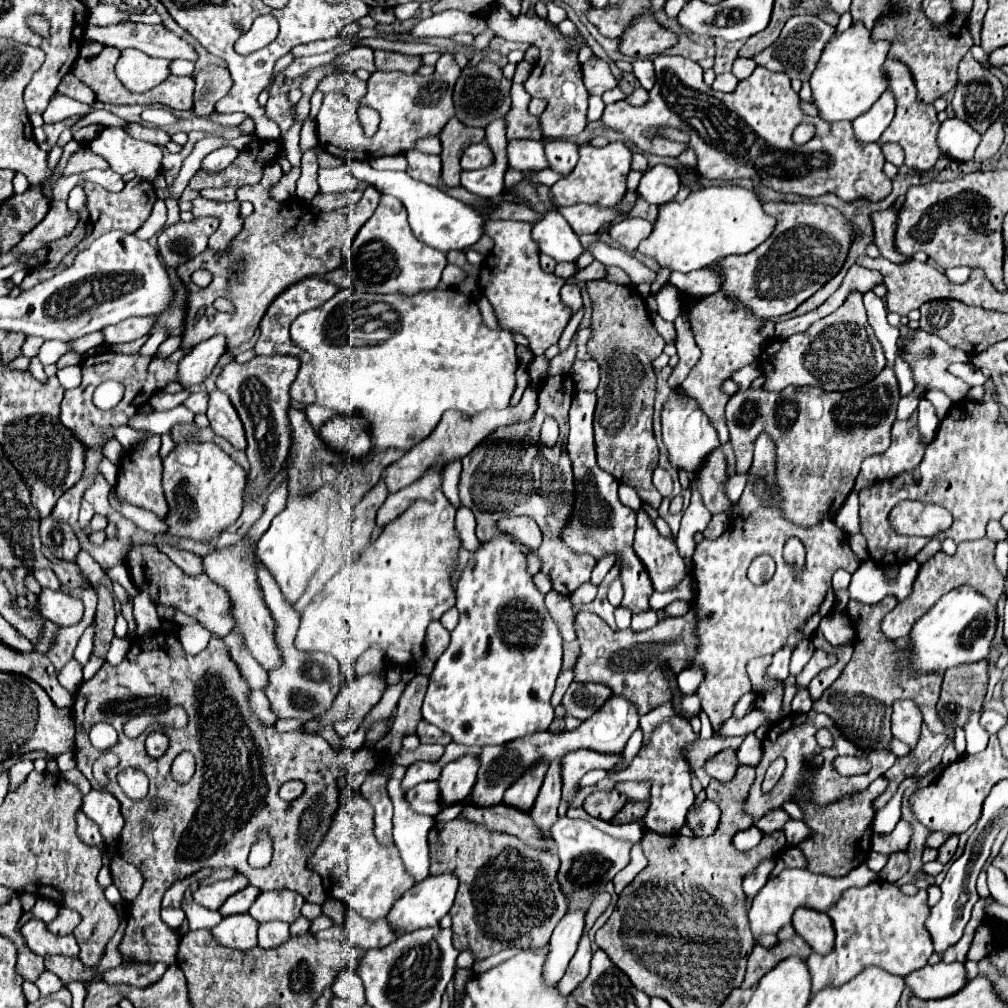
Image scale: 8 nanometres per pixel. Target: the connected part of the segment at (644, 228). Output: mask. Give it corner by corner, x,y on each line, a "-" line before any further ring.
624,219
610,227
610,237
626,251
636,251
638,243
652,233
652,223
644,219

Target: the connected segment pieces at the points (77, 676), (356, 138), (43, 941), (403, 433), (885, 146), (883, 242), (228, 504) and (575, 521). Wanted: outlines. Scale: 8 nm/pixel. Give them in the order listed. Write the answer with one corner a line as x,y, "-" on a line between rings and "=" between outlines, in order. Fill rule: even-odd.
74,659
72,661
68,661
64,667
62,667
62,671
58,673
58,681
60,681
60,685
64,687
64,689
68,689
72,695
80,689
80,685
82,685
82,665
80,663
76,663
=
442,55
436,63
436,71
430,77
420,75
406,75
400,71
376,71
368,79
368,93
366,105
380,113
380,127
374,137
366,137
360,123
358,123
358,103
348,101
340,93
326,93
320,113
316,117
318,123
318,141
334,157
342,157
344,161
370,161
374,157
384,155
406,155
414,149
414,143
424,137
438,137
444,125
454,117
454,103
452,103
452,87
460,75
460,67
452,61
452,55
-
332,119
346,119
348,123
340,125
=
32,919
22,927
24,939
28,947
36,955
66,955
66,957
76,957
78,955
78,943
74,935
66,937
56,937
46,929
46,923
40,919
=
353,287
341,289
322,307
298,315
290,327
290,335
304,351
302,359
310,361
316,403
332,407
342,415
354,409
364,411
372,425
374,449
414,447
428,437
428,431
434,431
442,413
448,409
456,409
468,417
488,407
504,409
516,387
514,373
518,369
518,357
512,333
486,327
478,305
454,289
420,291
412,297
398,293
358,293
=
880,143
880,147
882,147
882,155
884,155
886,161
894,163
896,167
904,165
904,151
902,151
900,145
896,145
896,143
=
886,209
886,211
878,211
872,215
874,221
874,233
876,233
876,247
880,249
882,257
890,259
892,263
903,264
911,260
904,257
896,251
894,247
894,235
896,235
896,221
898,221
898,211
=
214,443
176,445
162,461
162,487
168,499
168,535
206,541
222,533
242,513
246,473
=
576,391
572,407
570,407
570,435
568,435
568,453
574,467
576,477
576,503
572,511
572,519
564,529
564,543
574,553
588,553
596,559
602,559
608,553
614,553
618,559
622,559
620,579
624,583
624,599
622,607
630,607
630,611
636,615
640,611
648,611
648,589
652,589
648,581
648,573
644,571
644,565
636,559
632,551
634,543
634,531
636,531
636,511
630,507
624,507
618,499
618,483
608,475
606,471
600,471
596,465
596,451
594,451
594,435
592,435
592,417
596,407
596,393
588,391

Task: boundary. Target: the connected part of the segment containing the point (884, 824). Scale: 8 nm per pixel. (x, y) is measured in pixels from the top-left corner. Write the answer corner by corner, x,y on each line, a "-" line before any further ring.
914,777
905,779
899,785
897,792
884,808
876,812
873,821
873,831
880,835
890,834
901,818
902,797
907,788
914,783

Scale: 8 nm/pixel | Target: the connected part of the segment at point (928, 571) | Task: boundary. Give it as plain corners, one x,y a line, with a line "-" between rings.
978,539
978,541
964,541
958,545
956,555
946,555
946,553
936,553
930,561
926,561
920,567
920,573
916,577
912,595
908,597
908,601
898,603
894,611
890,611
884,619
882,619
882,633
888,641
896,641
900,637
908,637
914,623
948,591
952,591
954,587
962,587
966,583
970,583
976,591
980,591
992,605
998,603
1002,587
1004,587
1004,575
998,571
998,567
994,565
994,549
996,543
990,539

